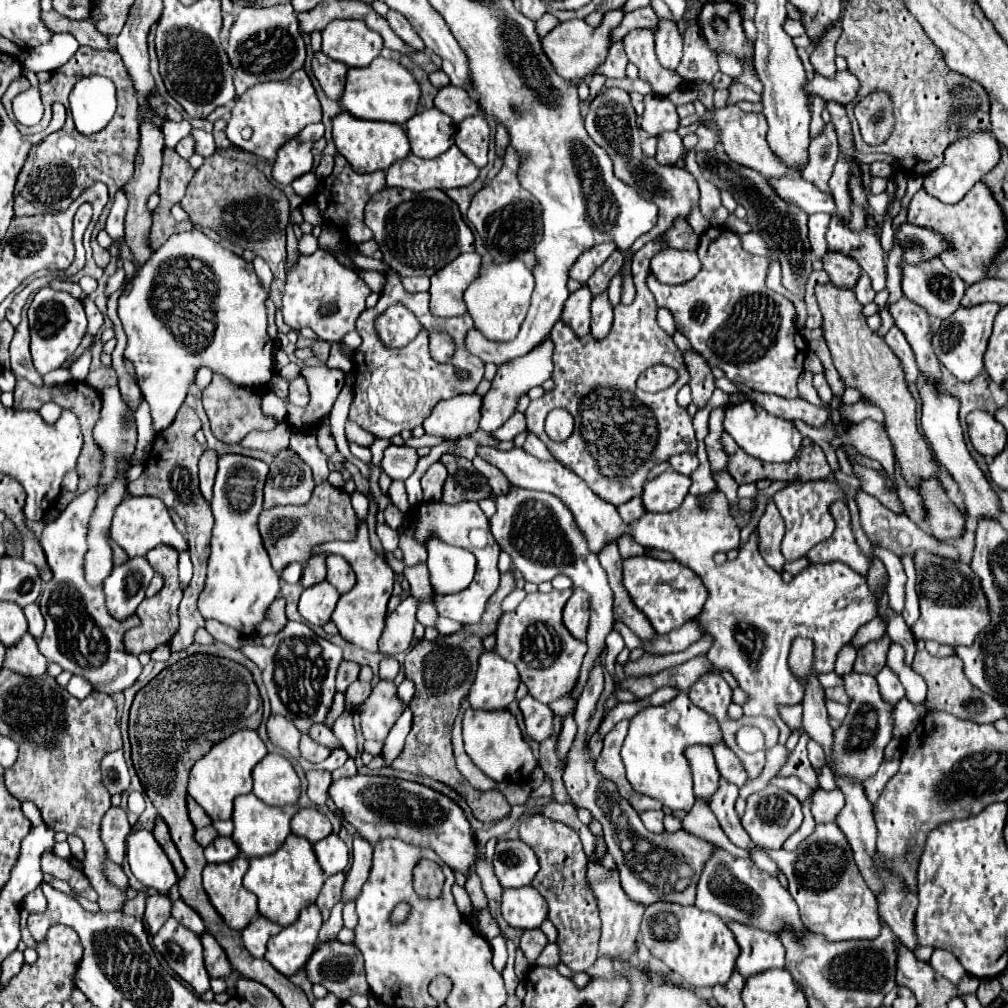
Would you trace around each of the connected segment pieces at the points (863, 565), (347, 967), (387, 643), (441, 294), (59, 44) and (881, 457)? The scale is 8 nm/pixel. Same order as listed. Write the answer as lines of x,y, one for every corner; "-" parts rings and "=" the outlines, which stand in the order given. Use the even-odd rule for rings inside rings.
843,499
835,501
829,507
831,515
837,517
837,529
833,533
833,537
825,539
823,543
817,543
805,557
807,561
813,563
829,563
829,561
841,561
845,565
849,565
853,571
861,573
863,577
867,577
867,571
871,567
871,559
859,549
853,531
851,531
851,513
849,507
=
333,939
325,945
319,945
315,955
311,955
307,961
305,971
313,985
323,985
341,1001
347,1001
355,993
369,993
363,973
363,957
353,943
343,945
=
405,597
399,607
387,615
387,623
385,623
385,631
379,637
379,651
383,655
397,655
409,649
411,641
413,641
413,627
417,623
417,607
419,601
415,597
=
463,253
447,267
437,271
431,277
431,313
435,317
457,317
465,315
467,307
463,305
463,291
471,285
481,269
481,255
=
59,33
53,35
51,43
45,43
43,47
35,47
31,51
25,51
19,55
19,61
23,67
33,69
33,71
49,71
53,73
59,69
67,59
71,59
79,49
79,43
73,35
69,33
=
871,419
855,423
849,433
849,443
853,443
853,447
857,451
861,451
865,457
877,459
883,465
887,477
894,482
894,489
897,490
893,449
891,449
891,443
889,443
885,429
879,423
875,423

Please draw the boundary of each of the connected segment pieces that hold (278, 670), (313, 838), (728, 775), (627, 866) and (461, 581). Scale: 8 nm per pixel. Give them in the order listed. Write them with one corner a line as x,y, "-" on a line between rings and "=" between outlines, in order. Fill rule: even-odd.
289,621
283,631
275,635
273,647
245,645
241,649
263,673
263,683
271,699
271,711
287,717
301,733
301,757
319,763
331,753
327,747
315,743
307,731
313,723
323,723
335,695
335,673
341,663
341,647
315,635
305,623
=
299,809
291,819
291,833
309,839
313,845
333,833
331,821
319,809
=
717,743
713,747
713,755
715,755
715,761
717,761
721,777
727,779
729,783
735,783
737,787
743,787
745,781
747,781
747,771
739,763
735,753
725,743
=
599,663
599,667
591,673
573,713
575,723
577,723
577,737
569,749
569,763
563,771
563,783
567,787
567,795
575,807
583,807
591,811
591,815
603,825
607,849
611,851
611,855
615,857
615,863
619,865
621,887
629,895
631,901
643,907
649,907
651,903
657,903
657,901
693,905
695,887
703,871
703,863
713,853
711,849
713,845
685,831
649,833
643,827
637,811
627,803
627,799
623,799
617,793
615,785
609,779
603,779
595,771
595,761
589,753
585,733
595,713
595,705
599,701
601,691
603,691
603,667
=
437,539
429,541
427,551
427,567
433,593
449,595
469,587
475,575
475,555
471,555
471,551
445,545

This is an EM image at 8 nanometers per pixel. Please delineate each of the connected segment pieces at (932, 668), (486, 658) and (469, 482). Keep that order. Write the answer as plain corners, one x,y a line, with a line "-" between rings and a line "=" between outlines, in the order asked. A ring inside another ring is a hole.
923,649
923,651
915,653
911,667
925,679
925,683
929,687
927,699
925,699
925,709
929,713
945,711
945,713
955,715
957,719
967,719
967,721
975,721
975,723
995,723
997,719
1005,717
1001,703
993,695
987,695
987,693
979,691
975,685
971,685
971,681
963,673
963,661
957,655
939,659
939,657
929,655
=
493,651
479,657
479,669
469,691
473,709
507,709
519,687
519,671
511,661
505,661
=
441,455
439,459
447,467
447,481
443,483
443,503
459,503
459,501
481,501
491,497
491,487
479,471
475,471
473,463
465,457

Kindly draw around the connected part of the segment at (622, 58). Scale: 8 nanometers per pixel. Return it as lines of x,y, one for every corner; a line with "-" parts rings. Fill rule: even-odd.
613,43
605,63
601,63
595,73
603,75
607,79
623,79
627,63
629,63
629,59
627,59
627,55
623,51
623,43

